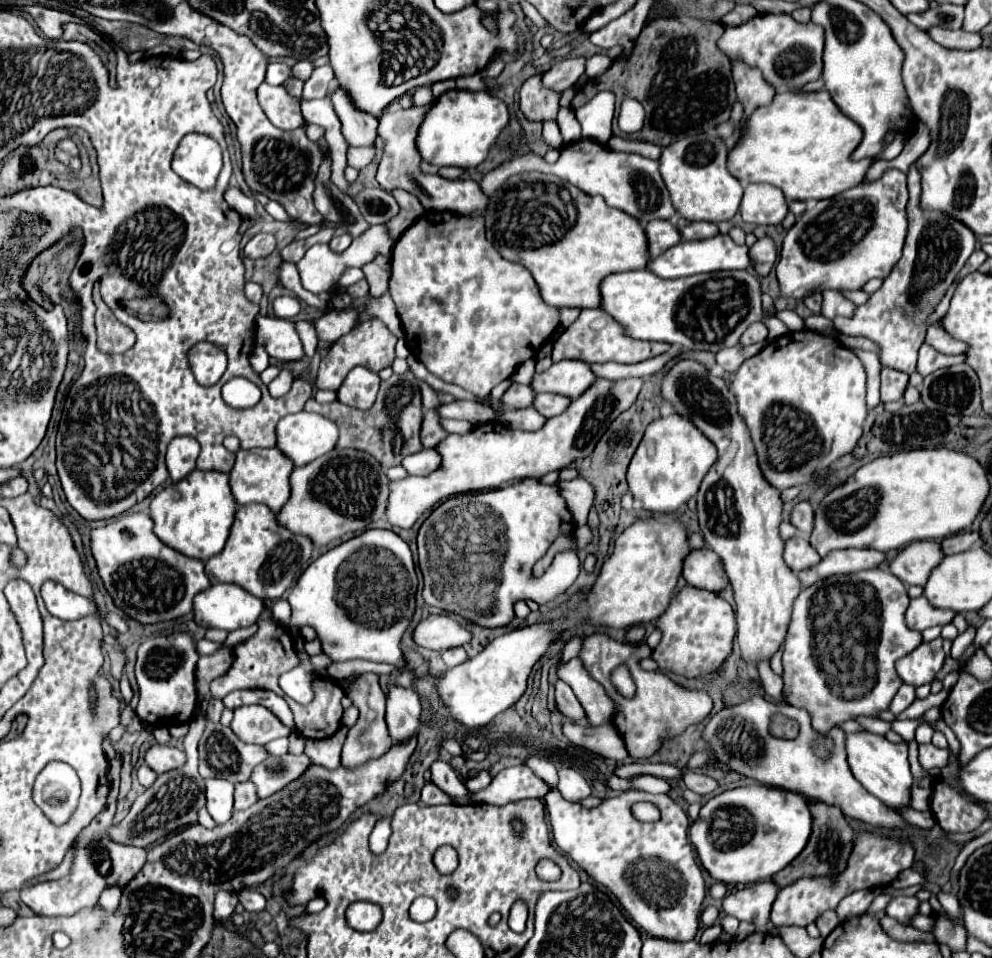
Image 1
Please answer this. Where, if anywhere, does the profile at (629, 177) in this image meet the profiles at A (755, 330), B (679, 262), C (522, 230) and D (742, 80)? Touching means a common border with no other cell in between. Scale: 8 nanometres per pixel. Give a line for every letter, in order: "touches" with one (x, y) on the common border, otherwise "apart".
A: apart
B: apart
C: touches (575, 187)
D: apart

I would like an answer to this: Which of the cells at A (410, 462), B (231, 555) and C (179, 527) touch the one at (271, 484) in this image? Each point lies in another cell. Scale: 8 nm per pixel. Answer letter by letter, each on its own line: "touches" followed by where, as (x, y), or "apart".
A: apart
B: touches (260, 504)
C: touches (232, 490)

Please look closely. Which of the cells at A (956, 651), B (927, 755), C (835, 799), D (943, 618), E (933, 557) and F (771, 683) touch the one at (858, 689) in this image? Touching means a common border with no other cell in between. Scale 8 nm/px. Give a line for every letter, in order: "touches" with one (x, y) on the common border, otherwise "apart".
A: apart
B: apart
C: touches (806, 712)
D: touches (905, 620)
E: touches (898, 578)
F: touches (783, 683)

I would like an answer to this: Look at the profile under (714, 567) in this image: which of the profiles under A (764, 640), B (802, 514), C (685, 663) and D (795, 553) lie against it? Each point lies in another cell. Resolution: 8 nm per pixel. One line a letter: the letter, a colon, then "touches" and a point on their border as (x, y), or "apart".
A: touches (721, 561)
B: apart
C: touches (703, 589)
D: apart

